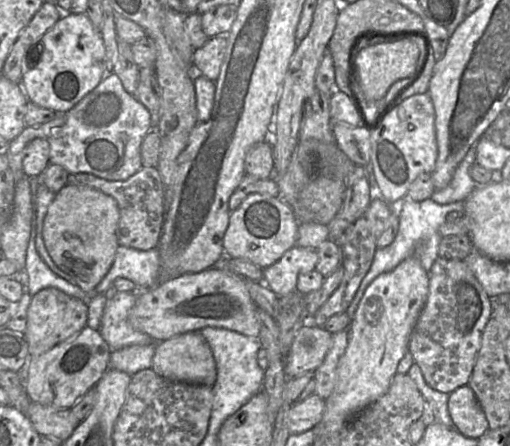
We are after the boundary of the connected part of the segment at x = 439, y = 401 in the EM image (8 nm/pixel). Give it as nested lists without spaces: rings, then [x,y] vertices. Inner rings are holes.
[[[413,363],[407,372],[415,382],[424,399],[424,410],[420,421],[426,426],[439,423],[449,428],[454,428],[453,421],[448,412],[449,394],[439,392],[431,388],[425,381],[422,371],[417,363]]]

